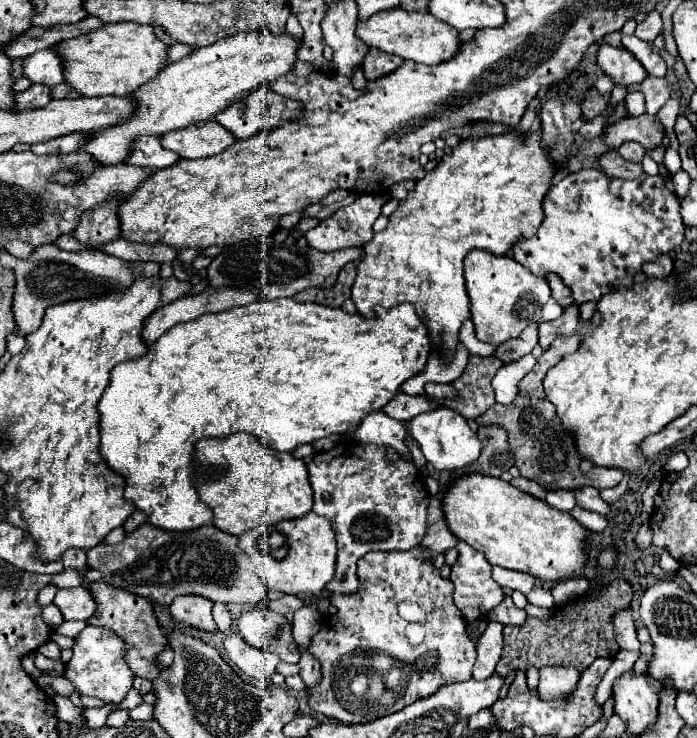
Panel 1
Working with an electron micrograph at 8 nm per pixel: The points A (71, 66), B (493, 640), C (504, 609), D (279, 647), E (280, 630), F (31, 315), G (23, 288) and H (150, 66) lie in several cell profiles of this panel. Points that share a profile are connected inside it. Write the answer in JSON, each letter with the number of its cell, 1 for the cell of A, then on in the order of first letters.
{"A":1,"B":2,"C":3,"D":4,"E":4,"F":5,"G":5,"H":1}

